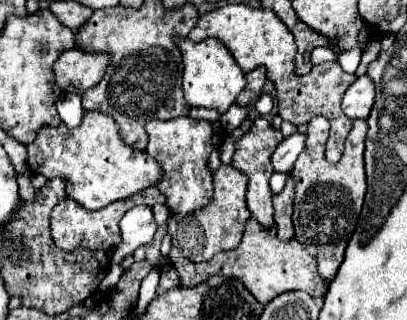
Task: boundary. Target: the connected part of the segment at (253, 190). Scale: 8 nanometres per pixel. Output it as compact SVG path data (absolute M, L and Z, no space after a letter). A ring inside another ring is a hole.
M264 117L254 119L250 133L244 135L242 139L236 141L236 153L232 159L232 165L236 169L240 169L246 177L248 177L248 191L246 191L246 203L248 209L252 211L252 217L258 219L258 223L262 223L266 229L270 229L274 225L274 209L272 209L272 191L270 191L270 177L274 173L270 157L274 153L274 147L278 147L278 143L282 141L282 133L272 129L270 123Z

